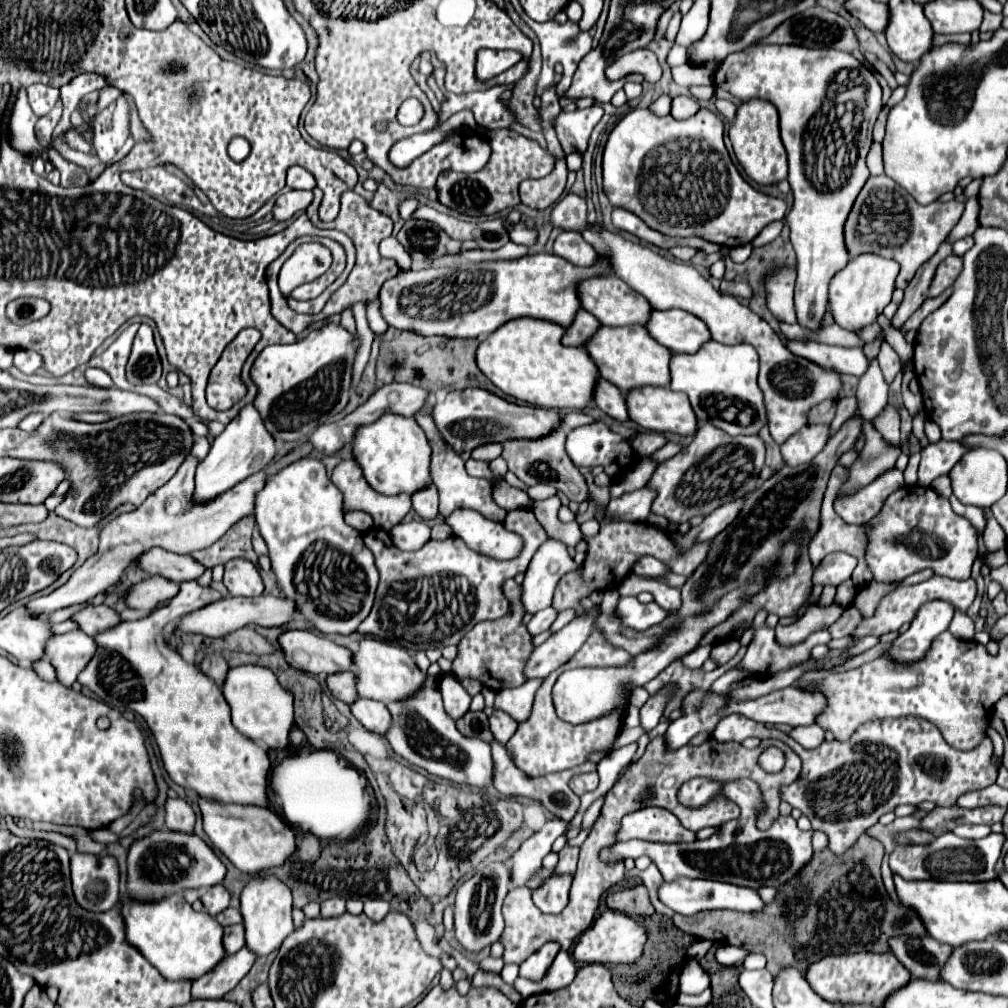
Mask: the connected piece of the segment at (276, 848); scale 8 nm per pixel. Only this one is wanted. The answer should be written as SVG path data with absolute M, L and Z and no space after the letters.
M198 798L198 806L204 818L204 832L212 844L242 872L258 874L274 866L282 866L284 860L294 850L294 832L282 822L270 808L262 806L238 806L238 804L220 804L216 800Z

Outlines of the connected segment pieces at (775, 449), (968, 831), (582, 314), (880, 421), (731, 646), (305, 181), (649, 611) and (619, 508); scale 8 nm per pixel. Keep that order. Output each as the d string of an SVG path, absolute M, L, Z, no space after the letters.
M764 426L760 430L759 436L766 446L766 465L770 466L771 468L777 467L783 462L783 459L780 453L780 446L773 441L772 437L770 436L768 426Z
M962 824L954 830L956 836L962 836L962 838L984 838L990 834L990 828L988 826L976 826L976 824Z
M578 310L576 318L572 320L572 324L566 328L564 336L562 336L562 344L564 346L582 346L582 342L586 342L596 328L600 326L600 322L596 322L596 318L592 318L592 314L588 314L586 310Z
M886 404L886 408L872 420L872 426L882 432L882 436L892 444L892 446L901 446L900 439L900 414L896 406Z
M726 640L726 642L716 644L710 656L712 656L718 664L726 664L726 662L738 652L738 648L740 648L740 642L736 642L736 640Z
M292 166L287 170L286 185L292 190L312 190L314 188L314 176L308 170L300 166Z
M622 596L614 614L622 626L632 628L636 632L644 632L656 624L662 624L668 616L668 612L664 612L656 602L642 604L636 596Z
M648 486L622 494L622 496L610 500L608 514L612 518L624 518L630 522L646 522L650 516L654 498L656 498L656 490L652 490Z

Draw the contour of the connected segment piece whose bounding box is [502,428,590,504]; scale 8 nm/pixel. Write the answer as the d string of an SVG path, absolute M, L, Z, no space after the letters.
M562 428L554 430L548 438L540 438L536 442L524 442L524 440L520 440L520 442L504 442L502 458L506 460L508 470L514 472L524 484L528 484L528 486L536 486L540 482L554 484L556 490L564 492L570 500L580 504L584 500L590 500L590 492L588 492L584 476L580 474L580 470L568 458L568 454L564 450L564 442L566 442L566 432Z

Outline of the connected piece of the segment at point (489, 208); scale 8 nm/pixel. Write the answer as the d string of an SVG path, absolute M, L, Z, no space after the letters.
M510 128L492 130L484 134L490 148L492 158L484 166L484 170L476 174L460 174L460 172L444 172L436 182L436 192L440 204L458 210L460 214L468 216L482 216L482 214L496 214L506 208L514 208L520 204L518 198L518 184L526 178L544 178L554 170L556 158L544 150L538 142L524 138Z

